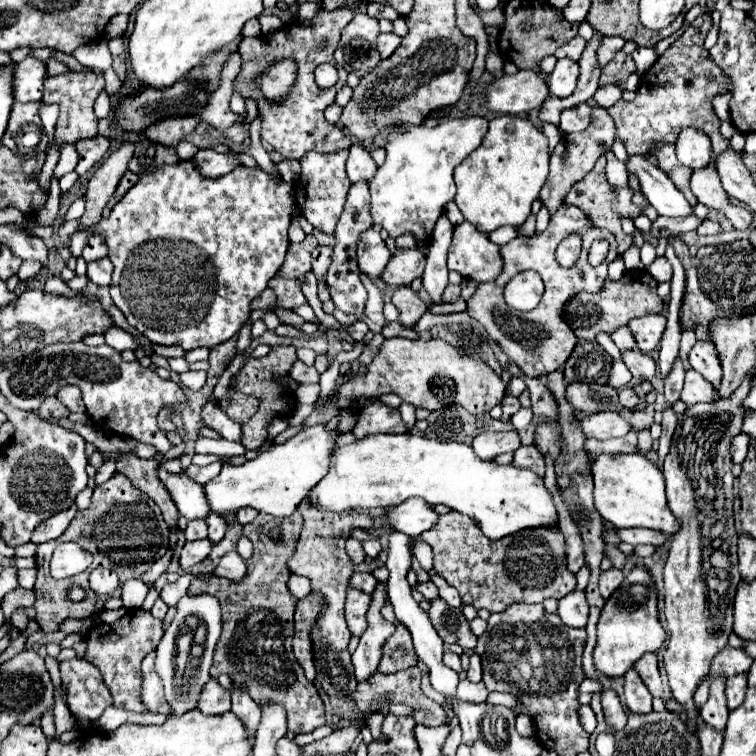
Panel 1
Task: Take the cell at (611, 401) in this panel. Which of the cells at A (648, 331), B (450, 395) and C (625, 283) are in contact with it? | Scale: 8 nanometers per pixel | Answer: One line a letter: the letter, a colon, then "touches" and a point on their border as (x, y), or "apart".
A: apart
B: apart
C: apart

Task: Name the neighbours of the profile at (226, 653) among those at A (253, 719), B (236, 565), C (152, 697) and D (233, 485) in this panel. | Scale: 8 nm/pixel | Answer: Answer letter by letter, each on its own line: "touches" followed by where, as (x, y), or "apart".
A: touches (248, 694)
B: touches (232, 579)
C: apart
D: touches (277, 516)

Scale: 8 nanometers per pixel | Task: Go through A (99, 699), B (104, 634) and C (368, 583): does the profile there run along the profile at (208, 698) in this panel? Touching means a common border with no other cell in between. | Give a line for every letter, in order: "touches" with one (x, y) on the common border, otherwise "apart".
A: apart
B: apart
C: apart

